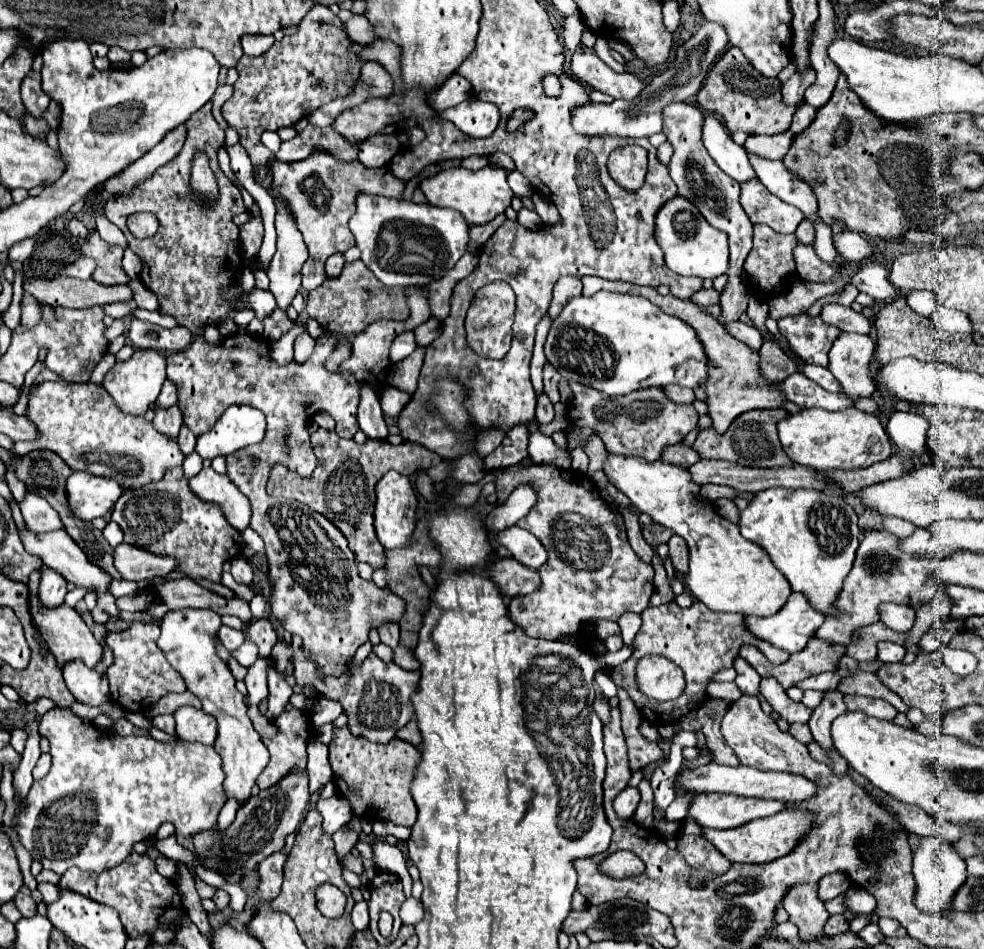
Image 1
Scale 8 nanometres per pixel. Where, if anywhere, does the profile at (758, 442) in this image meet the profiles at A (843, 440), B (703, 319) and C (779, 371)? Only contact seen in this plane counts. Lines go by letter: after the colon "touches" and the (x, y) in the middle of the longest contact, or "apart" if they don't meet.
A: touches (780, 442)
B: touches (740, 415)
C: apart

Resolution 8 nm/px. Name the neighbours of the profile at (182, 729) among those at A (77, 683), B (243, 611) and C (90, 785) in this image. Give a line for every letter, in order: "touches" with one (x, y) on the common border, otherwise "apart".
A: apart
B: apart
C: touches (195, 742)

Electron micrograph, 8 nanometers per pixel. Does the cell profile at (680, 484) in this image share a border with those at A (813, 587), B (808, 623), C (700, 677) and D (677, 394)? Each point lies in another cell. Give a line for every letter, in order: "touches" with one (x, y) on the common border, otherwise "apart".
A: touches (768, 555)
B: touches (773, 613)
C: touches (718, 611)
D: apart

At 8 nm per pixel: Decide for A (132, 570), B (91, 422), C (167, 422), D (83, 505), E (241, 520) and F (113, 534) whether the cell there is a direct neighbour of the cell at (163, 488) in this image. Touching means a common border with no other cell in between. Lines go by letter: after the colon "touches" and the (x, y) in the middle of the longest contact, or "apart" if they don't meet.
A: touches (153, 553)
B: touches (154, 480)
C: apart
D: touches (117, 499)
E: touches (216, 503)
F: touches (120, 528)

